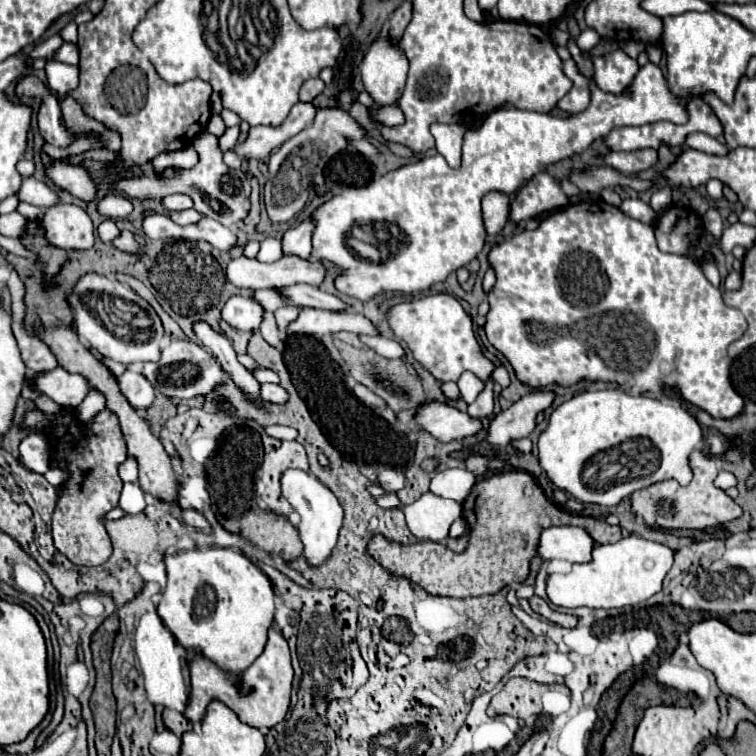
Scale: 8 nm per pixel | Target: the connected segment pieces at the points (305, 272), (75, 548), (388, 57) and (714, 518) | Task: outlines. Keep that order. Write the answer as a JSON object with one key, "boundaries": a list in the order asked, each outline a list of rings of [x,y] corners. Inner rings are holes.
{"boundaries":[[[[295,255],[283,257],[275,263],[259,263],[257,259],[231,259],[225,269],[227,279],[239,289],[265,289],[265,287],[293,287],[299,283],[321,285],[325,267],[321,263],[309,263]]],[[[71,409],[63,411],[57,423],[49,423],[41,411],[25,415],[25,423],[35,431],[47,431],[53,447],[53,465],[67,469],[69,479],[61,487],[59,501],[53,513],[53,541],[55,547],[75,565],[101,565],[111,555],[111,541],[103,527],[103,515],[117,507],[121,493],[121,479],[117,475],[119,463],[127,459],[125,441],[119,429],[119,421],[111,411],[101,411],[87,427],[81,427]],[[73,445],[77,449],[73,449]]],[[[383,29],[379,39],[375,39],[375,43],[371,43],[371,47],[367,49],[359,69],[361,69],[361,79],[365,83],[365,89],[373,97],[373,105],[379,107],[379,111],[373,111],[371,117],[381,121],[383,125],[389,125],[389,127],[401,125],[403,123],[403,113],[401,113],[401,109],[395,103],[397,103],[397,99],[403,93],[409,63],[407,63],[407,57],[403,55],[403,51],[399,47],[399,41],[391,43],[391,39],[387,39],[387,29]]],[[[693,451],[689,457],[691,469],[693,469],[693,481],[687,487],[681,487],[677,481],[669,479],[663,481],[659,485],[653,485],[649,489],[645,489],[647,493],[635,493],[639,495],[639,499],[643,499],[643,507],[633,507],[635,515],[643,519],[643,523],[649,529],[697,529],[697,531],[705,531],[709,527],[715,525],[723,525],[725,521],[735,521],[743,515],[741,507],[725,495],[723,489],[715,487],[715,477],[719,473],[717,469],[717,461],[707,455],[705,451]],[[665,493],[679,493],[679,507],[675,505],[673,499],[669,499]]]]}

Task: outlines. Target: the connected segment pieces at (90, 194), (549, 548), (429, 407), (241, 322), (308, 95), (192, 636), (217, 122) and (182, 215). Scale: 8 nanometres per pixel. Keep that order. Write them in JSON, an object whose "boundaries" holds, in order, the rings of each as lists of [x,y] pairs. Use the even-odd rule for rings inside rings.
{"boundaries":[[[[57,159],[45,169],[45,175],[61,191],[71,193],[73,197],[77,197],[77,199],[81,199],[85,203],[95,201],[99,183],[83,163],[73,165],[73,163],[67,163],[63,159]]],[[[547,527],[541,531],[537,555],[545,559],[547,567],[550,561],[559,561],[560,573],[566,573],[571,570],[573,563],[591,561],[591,549],[593,549],[593,539],[587,535],[587,531],[579,527]]],[[[423,401],[421,405],[417,405],[411,419],[423,431],[431,433],[443,443],[463,441],[465,437],[479,433],[483,427],[479,419],[473,419],[447,401]]],[[[235,295],[223,305],[221,317],[239,331],[253,331],[259,329],[261,313],[263,313],[261,305],[257,305],[249,295],[247,297]]],[[[317,77],[317,79],[309,79],[303,83],[301,91],[299,91],[299,99],[301,101],[313,101],[319,93],[323,91],[323,81]]],[[[209,547],[207,551],[181,551],[175,555],[167,555],[165,565],[167,587],[163,589],[163,599],[157,605],[161,621],[187,653],[203,653],[207,659],[217,663],[223,673],[235,675],[237,685],[241,685],[243,671],[263,653],[263,647],[267,643],[267,631],[273,623],[275,593],[269,577],[259,571],[245,553],[233,551],[229,547]],[[205,589],[213,591],[213,601],[207,601]]],[[[212,114],[208,123],[206,130],[209,133],[217,135],[218,137],[221,136],[225,131],[225,123],[222,120],[220,115]]],[[[187,209],[187,211],[179,211],[179,213],[169,213],[169,217],[179,225],[191,225],[191,223],[199,223],[199,219],[203,215],[199,215],[199,211],[195,211],[195,209]]]]}

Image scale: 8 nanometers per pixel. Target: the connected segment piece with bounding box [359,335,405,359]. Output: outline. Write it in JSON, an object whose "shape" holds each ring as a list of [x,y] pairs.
{"shape":[[[359,335],[363,343],[367,343],[371,349],[375,349],[379,355],[387,357],[387,359],[399,359],[405,355],[403,347],[399,341],[395,339],[385,339],[385,337],[365,337],[365,335]]]}

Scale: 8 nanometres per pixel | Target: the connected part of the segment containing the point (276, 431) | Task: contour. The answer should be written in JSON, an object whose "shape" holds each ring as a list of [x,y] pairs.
{"shape":[[[273,425],[273,427],[265,427],[265,431],[271,435],[271,437],[279,437],[279,439],[295,439],[297,437],[297,431],[291,429],[291,427],[281,427],[281,425]]]}

